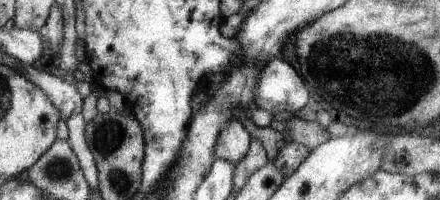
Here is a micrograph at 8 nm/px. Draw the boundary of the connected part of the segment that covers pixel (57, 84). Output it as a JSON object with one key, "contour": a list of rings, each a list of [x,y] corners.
{"contour":[[[21,64],[19,70],[19,73],[25,74],[26,78],[37,83],[49,95],[54,106],[61,111],[64,120],[67,121],[74,113],[81,112],[83,98],[78,93],[76,85],[70,84],[70,82],[56,77],[48,71],[43,71],[42,67],[36,68]]]}

